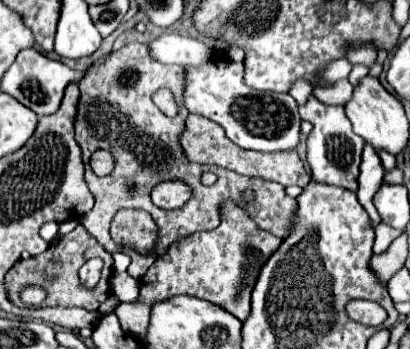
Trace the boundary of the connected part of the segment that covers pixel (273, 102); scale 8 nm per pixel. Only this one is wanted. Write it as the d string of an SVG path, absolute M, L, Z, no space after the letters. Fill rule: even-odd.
M213 60L201 68L187 68L185 106L191 114L201 114L221 124L227 138L245 150L289 152L299 144L299 112L293 96L257 92L245 86L243 64Z

